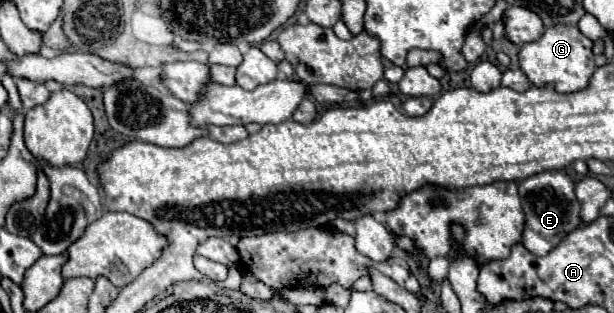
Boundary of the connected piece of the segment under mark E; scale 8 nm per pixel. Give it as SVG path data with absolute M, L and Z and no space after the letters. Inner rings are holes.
M548 170L522 180L518 184L518 196L522 200L522 210L526 218L522 244L536 256L548 254L564 236L568 236L582 224L580 204L574 196L574 182L564 170Z

